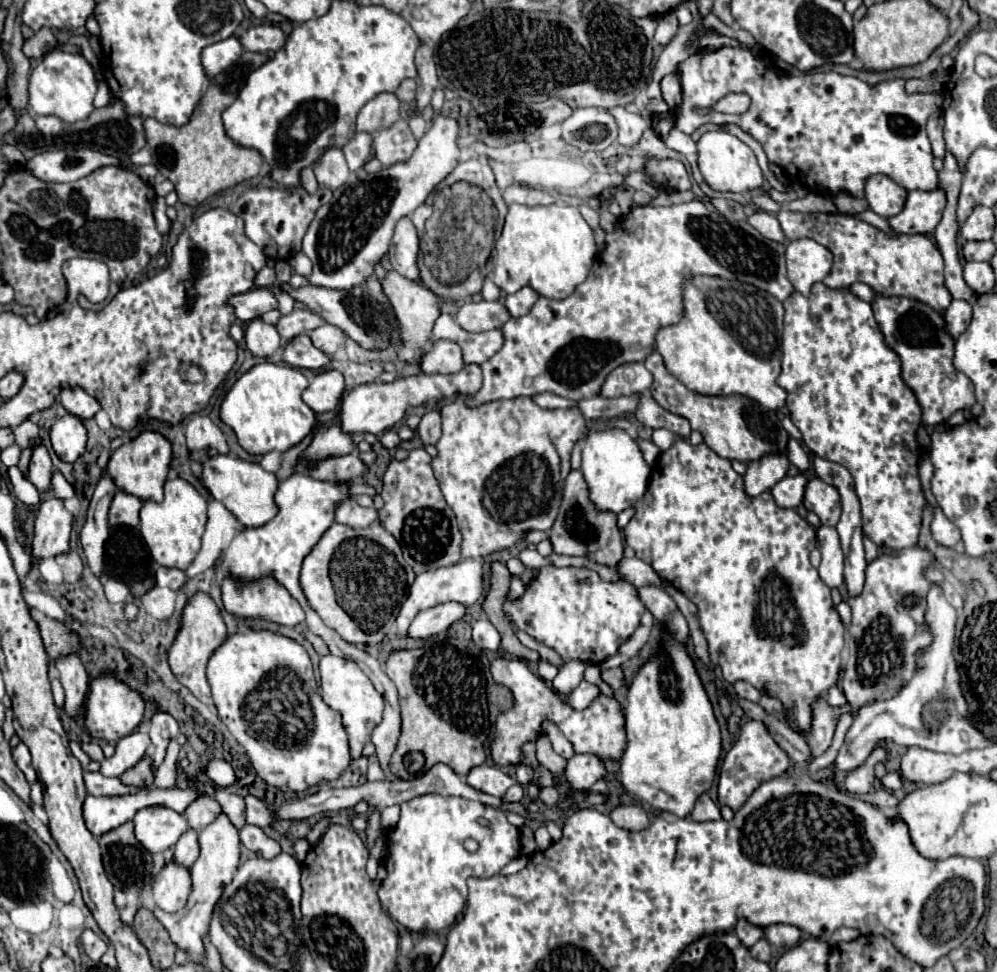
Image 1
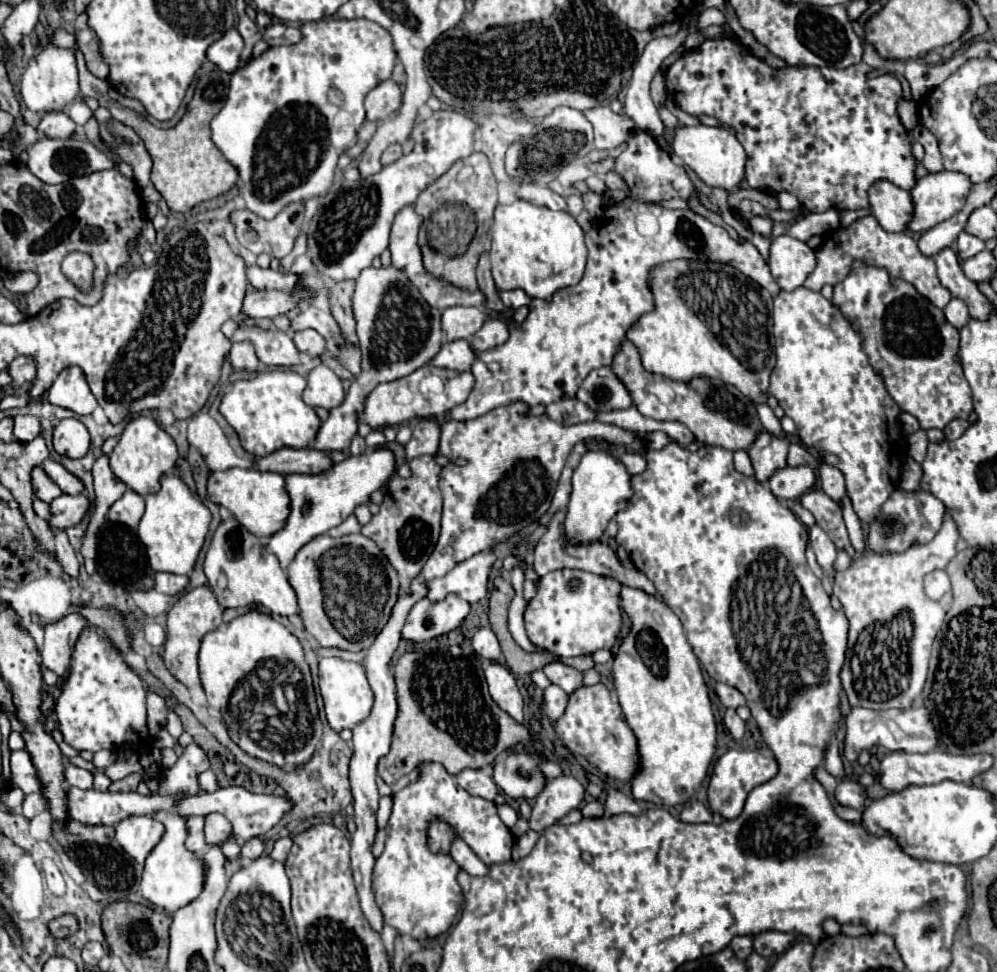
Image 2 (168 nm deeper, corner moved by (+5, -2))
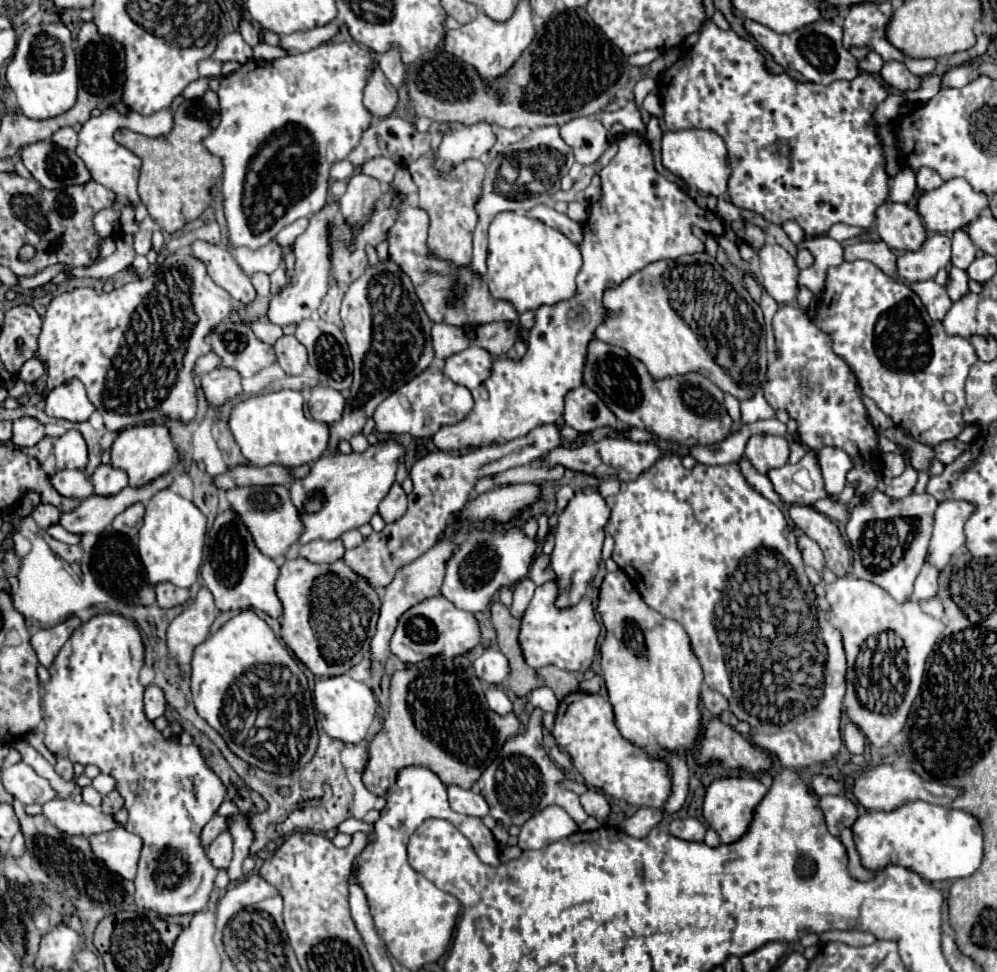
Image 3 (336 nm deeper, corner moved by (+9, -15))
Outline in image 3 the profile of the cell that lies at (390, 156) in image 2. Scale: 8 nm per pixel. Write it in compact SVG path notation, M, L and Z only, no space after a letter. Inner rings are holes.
M374 157L370 161L366 161L360 171L368 177L374 177L378 179L382 185L388 185L392 179L394 179L394 173L396 173L396 163L392 159L386 159L386 157Z

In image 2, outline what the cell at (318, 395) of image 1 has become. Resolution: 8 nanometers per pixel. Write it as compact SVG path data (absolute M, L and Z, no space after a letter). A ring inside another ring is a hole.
M316 366L308 374L308 386L304 390L304 402L312 408L326 408L332 410L340 406L344 400L344 388L342 380L328 368L328 366Z

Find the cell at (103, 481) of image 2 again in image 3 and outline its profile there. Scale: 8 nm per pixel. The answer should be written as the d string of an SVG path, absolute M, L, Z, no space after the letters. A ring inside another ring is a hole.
M100 465L92 475L92 483L94 483L94 493L116 495L128 485L128 475L126 471L116 469L112 465Z

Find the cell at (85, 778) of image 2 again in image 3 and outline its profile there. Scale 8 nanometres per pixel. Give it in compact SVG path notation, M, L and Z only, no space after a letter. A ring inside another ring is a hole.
M58 757L58 761L56 761L54 769L56 769L64 779L72 779L72 777L74 777L72 763L70 763L70 759L66 759L66 757Z

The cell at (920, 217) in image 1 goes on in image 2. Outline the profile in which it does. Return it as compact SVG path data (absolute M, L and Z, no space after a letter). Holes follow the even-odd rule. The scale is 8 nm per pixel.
M948 170L928 174L912 188L914 216L908 224L912 232L926 232L962 210L972 182L964 174Z

